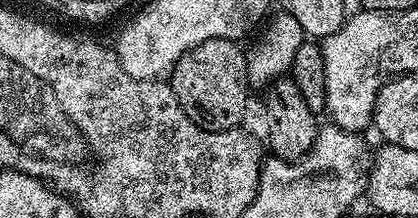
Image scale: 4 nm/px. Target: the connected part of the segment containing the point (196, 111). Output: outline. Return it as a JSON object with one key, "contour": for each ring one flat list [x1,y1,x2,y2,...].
{"contour":[[214,38,203,41,175,62,169,85,181,108,195,124,207,131,236,129,247,110,247,96,251,92,248,80,246,51,238,41]]}

